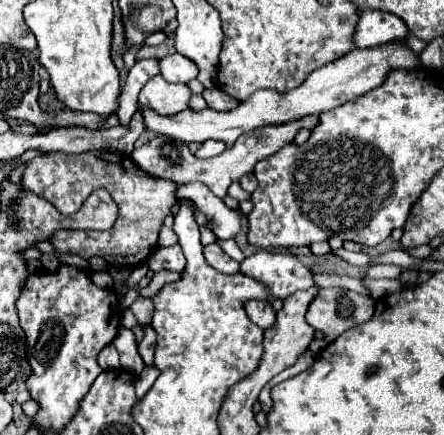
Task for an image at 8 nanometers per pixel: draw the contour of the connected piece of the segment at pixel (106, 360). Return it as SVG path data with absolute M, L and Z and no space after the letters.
M108 344L108 346L98 354L98 364L102 366L102 370L120 368L120 360L118 360L118 352L116 352L114 344Z

